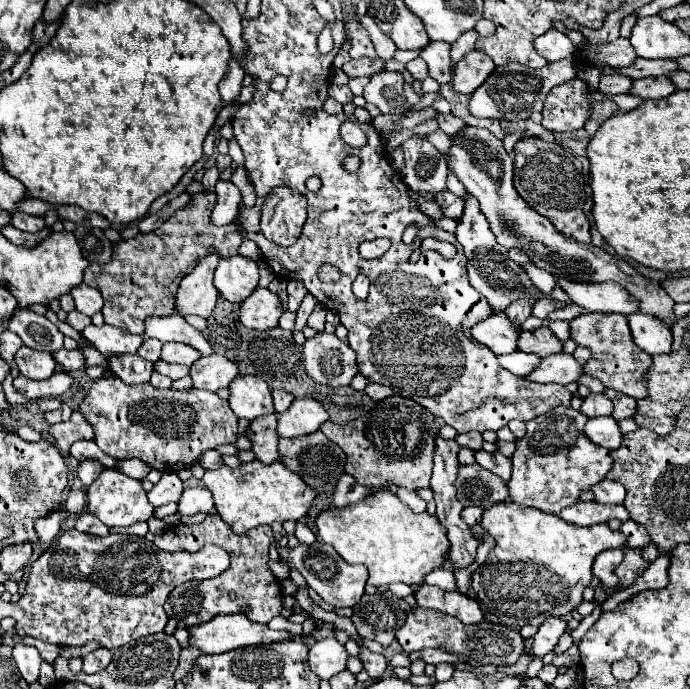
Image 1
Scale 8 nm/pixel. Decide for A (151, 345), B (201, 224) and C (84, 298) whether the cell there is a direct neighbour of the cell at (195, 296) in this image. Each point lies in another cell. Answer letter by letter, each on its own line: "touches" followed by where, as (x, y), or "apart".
A: apart
B: touches (188, 273)
C: apart

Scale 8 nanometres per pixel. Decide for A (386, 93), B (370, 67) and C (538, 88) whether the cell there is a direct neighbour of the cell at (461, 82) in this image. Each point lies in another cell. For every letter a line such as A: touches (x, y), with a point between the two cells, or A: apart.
A: apart
B: apart
C: touches (483, 81)

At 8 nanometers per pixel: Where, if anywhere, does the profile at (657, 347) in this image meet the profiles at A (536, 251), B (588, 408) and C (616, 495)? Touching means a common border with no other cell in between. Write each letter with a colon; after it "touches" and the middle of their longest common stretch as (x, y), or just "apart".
A: touches (657, 316)
B: apart
C: apart

